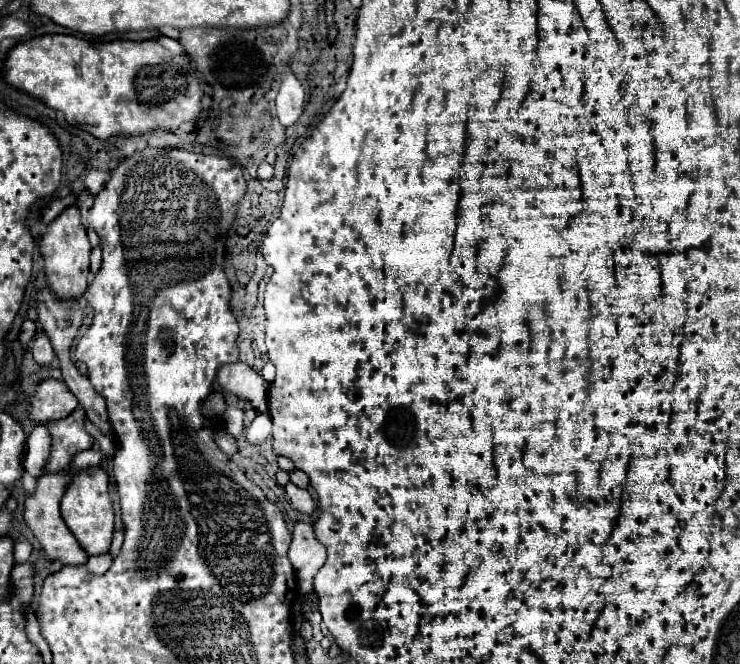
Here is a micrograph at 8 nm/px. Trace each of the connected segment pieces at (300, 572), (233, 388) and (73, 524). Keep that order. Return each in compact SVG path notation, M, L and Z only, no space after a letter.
M296 521L292 531L292 543L288 549L288 559L296 569L300 593L312 591L312 579L326 561L326 549L316 541L314 529L308 523Z
M242 361L224 365L218 369L216 377L218 377L218 385L222 391L250 399L252 407L256 411L268 411L268 403L266 403L268 383L250 365L242 363Z
M100 465L88 467L72 477L70 487L66 489L66 495L62 497L60 513L66 527L72 531L76 541L82 545L82 549L90 557L104 555L110 549L110 541L114 533L114 509L108 493L108 475Z

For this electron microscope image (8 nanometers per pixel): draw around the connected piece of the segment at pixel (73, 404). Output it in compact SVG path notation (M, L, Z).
M46 379L38 385L34 393L30 415L40 423L48 423L68 417L76 407L78 407L78 399L74 399L72 391L64 383L56 379Z

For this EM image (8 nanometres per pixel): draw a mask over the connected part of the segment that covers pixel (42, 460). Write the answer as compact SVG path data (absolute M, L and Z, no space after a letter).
M40 424L28 435L28 451L26 451L24 469L38 479L46 471L48 457L50 457L50 431L44 424Z

